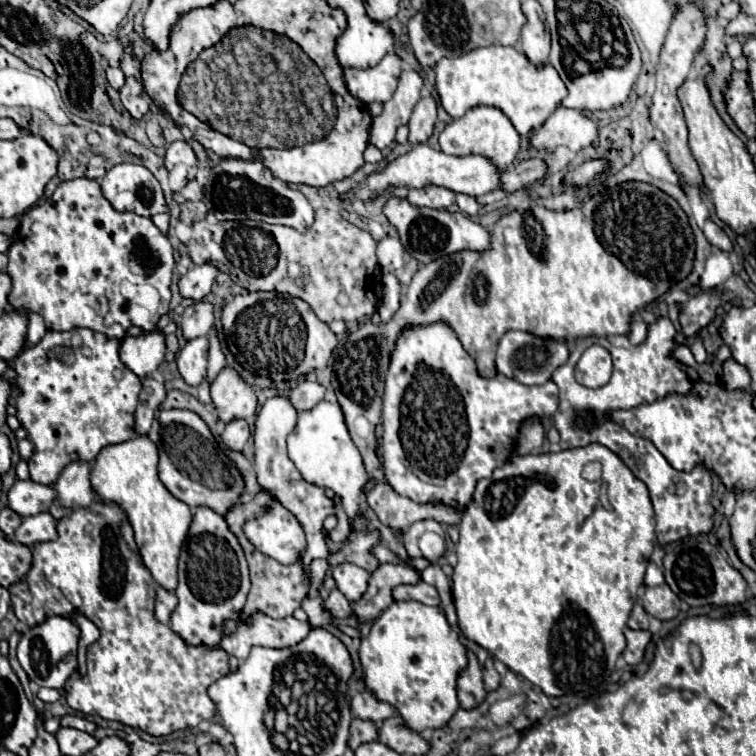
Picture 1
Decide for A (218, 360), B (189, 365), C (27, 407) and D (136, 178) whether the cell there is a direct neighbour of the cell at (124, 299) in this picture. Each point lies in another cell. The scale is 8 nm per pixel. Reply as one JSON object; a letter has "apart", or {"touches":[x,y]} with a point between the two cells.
{"A":"apart","B":"apart","C":{"touches":[84,328]},"D":{"touches":[119,210]}}

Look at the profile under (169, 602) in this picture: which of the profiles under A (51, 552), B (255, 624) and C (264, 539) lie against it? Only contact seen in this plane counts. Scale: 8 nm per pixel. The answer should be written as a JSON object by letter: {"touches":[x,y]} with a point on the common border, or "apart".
{"A":{"touches":[153,609]},"B":"apart","C":"apart"}

